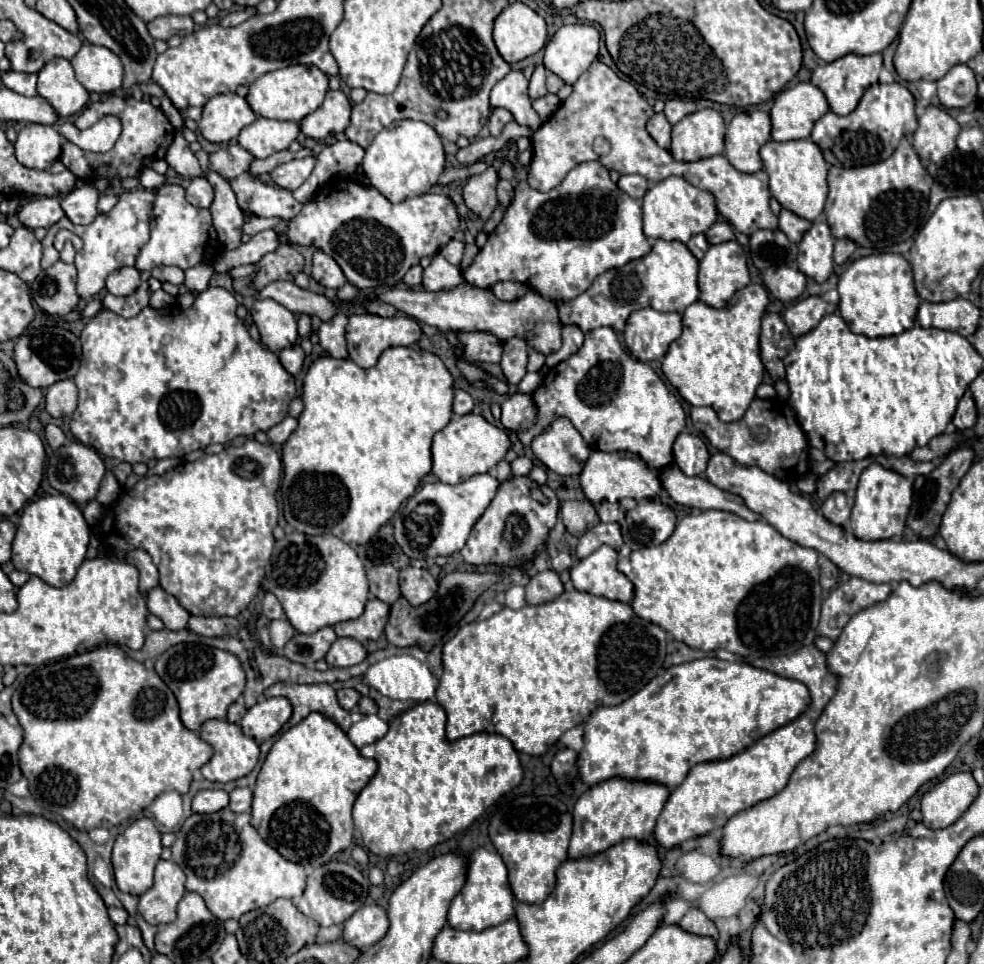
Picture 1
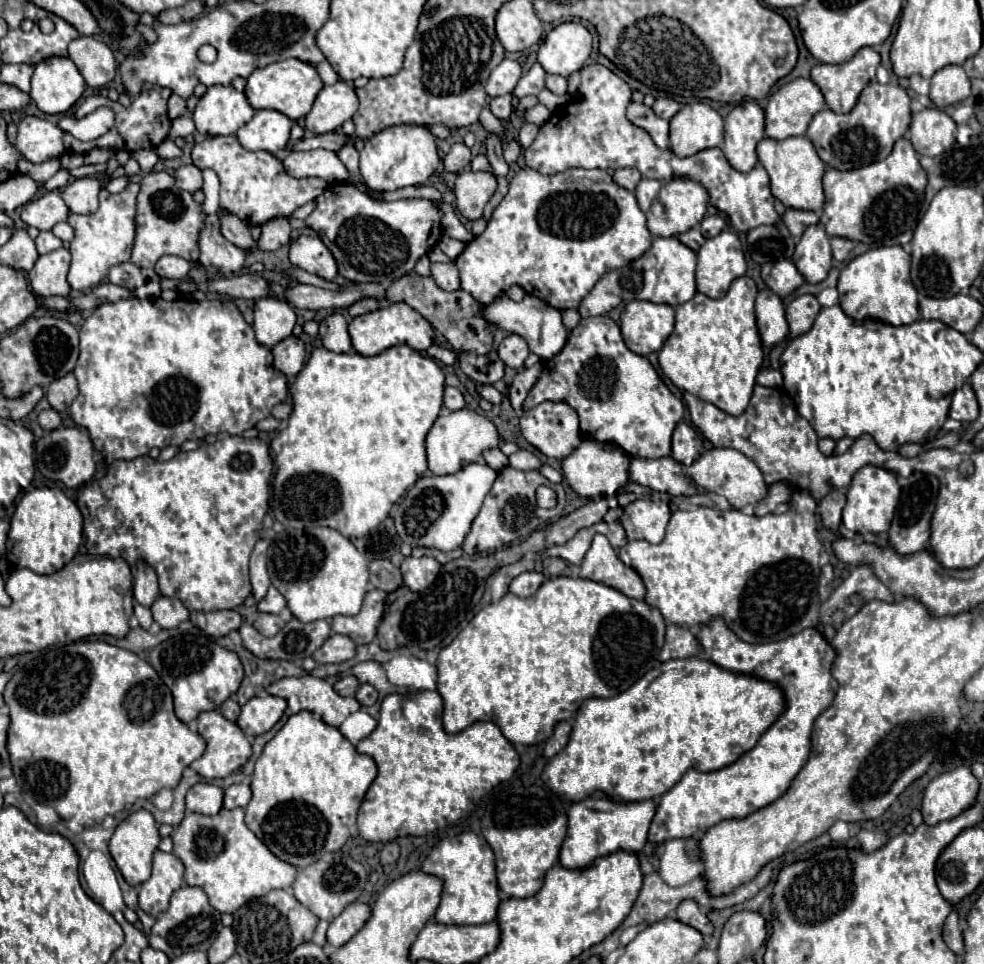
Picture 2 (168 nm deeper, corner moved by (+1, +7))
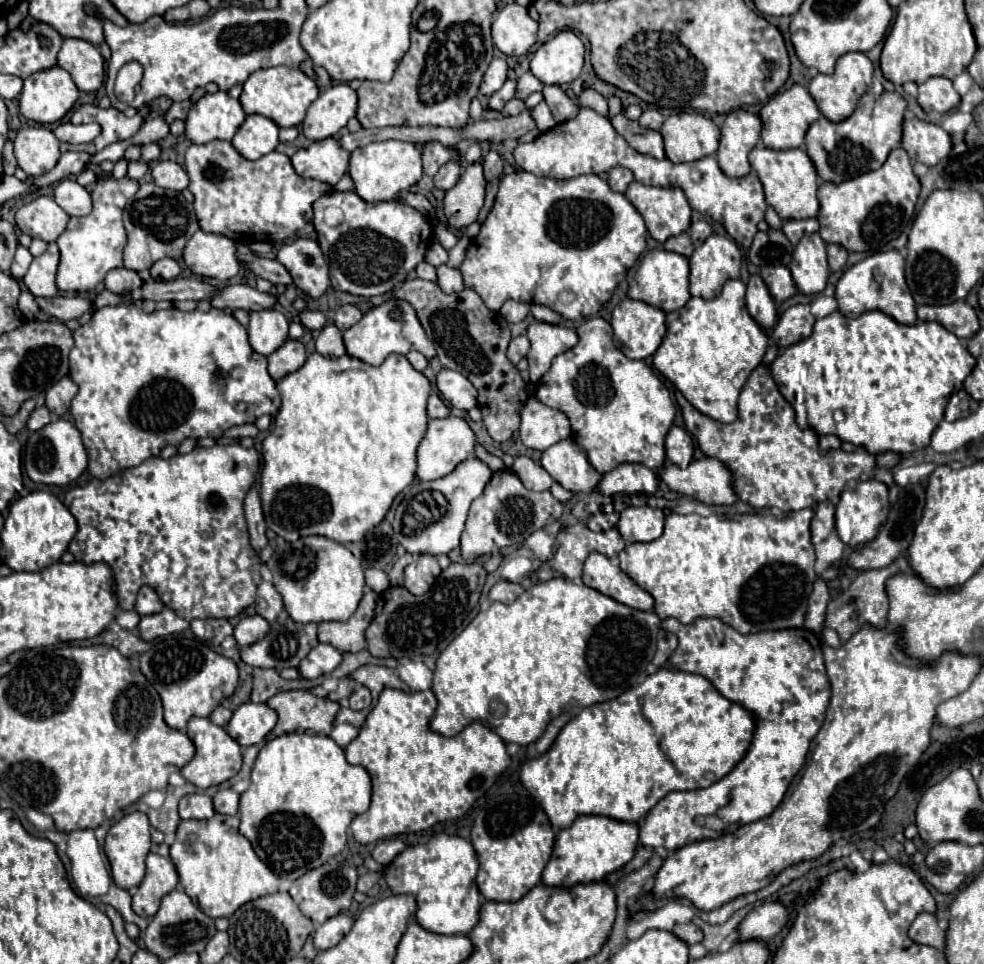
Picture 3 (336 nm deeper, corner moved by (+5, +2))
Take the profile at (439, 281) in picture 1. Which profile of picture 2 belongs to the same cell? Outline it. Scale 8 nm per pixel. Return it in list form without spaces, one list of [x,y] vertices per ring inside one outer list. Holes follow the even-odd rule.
[[[432,263],[432,277],[444,291],[456,291],[460,287],[460,277],[456,265]]]

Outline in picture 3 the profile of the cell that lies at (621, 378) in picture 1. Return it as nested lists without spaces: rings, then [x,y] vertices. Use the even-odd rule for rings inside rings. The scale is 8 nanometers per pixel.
[[[588,318],[576,328],[578,344],[568,352],[562,352],[554,358],[550,370],[536,384],[536,398],[550,408],[562,410],[572,424],[572,438],[586,452],[590,464],[606,474],[618,464],[640,462],[652,470],[664,466],[664,438],[674,422],[676,408],[672,404],[670,392],[664,382],[650,370],[642,360],[628,360],[618,348],[612,346],[612,326],[604,318]]]

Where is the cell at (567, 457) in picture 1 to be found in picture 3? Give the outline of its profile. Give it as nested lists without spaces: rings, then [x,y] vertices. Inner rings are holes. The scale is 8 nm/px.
[[[530,396],[524,406],[518,432],[524,446],[540,452],[572,436],[570,420],[566,418],[566,414],[538,402],[534,396]]]

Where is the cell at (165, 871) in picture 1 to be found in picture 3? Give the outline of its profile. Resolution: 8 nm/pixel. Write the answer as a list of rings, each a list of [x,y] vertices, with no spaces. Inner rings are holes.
[[[150,852],[146,858],[146,876],[132,896],[132,910],[142,918],[152,918],[158,912],[162,898],[178,886],[178,872],[170,858]]]

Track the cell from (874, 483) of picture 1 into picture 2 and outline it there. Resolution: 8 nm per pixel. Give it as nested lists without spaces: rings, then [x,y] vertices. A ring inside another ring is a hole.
[[[866,465],[862,467],[850,483],[848,495],[846,495],[846,507],[842,511],[842,523],[848,531],[852,533],[882,533],[888,531],[894,509],[898,505],[898,497],[900,497],[900,485],[896,483],[896,475],[882,469],[882,467],[874,467],[874,465]]]

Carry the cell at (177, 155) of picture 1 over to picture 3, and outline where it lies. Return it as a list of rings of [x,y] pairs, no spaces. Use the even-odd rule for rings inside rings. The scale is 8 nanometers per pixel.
[[[198,228],[184,248],[186,266],[206,278],[220,282],[234,278],[240,270],[240,262],[234,256],[234,242],[222,234],[210,234]]]

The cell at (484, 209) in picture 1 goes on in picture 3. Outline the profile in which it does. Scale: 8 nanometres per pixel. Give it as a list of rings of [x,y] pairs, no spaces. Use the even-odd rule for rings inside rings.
[[[474,162],[462,172],[456,186],[452,186],[444,196],[444,214],[448,226],[466,228],[468,224],[476,222],[484,204],[484,192],[486,180],[482,174],[482,164]]]

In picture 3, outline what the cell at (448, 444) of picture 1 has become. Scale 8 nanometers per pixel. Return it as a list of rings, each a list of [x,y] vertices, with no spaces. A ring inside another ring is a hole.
[[[448,416],[448,418],[430,419],[428,432],[422,438],[422,442],[418,446],[418,452],[416,452],[416,460],[418,460],[416,476],[420,480],[438,480],[446,474],[450,474],[460,462],[464,462],[466,458],[470,458],[474,454],[476,444],[478,444],[476,434],[464,418]]]

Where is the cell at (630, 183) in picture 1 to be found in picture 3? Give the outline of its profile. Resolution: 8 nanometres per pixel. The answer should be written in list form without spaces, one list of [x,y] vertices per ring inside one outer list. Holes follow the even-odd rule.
[[[616,166],[616,168],[612,168],[612,170],[608,172],[608,184],[610,184],[610,188],[616,190],[616,192],[624,192],[632,180],[634,180],[634,174],[632,174],[628,168]]]

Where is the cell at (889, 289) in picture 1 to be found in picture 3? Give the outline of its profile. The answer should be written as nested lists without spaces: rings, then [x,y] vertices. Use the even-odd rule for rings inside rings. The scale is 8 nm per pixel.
[[[888,250],[888,252],[876,252],[864,260],[860,260],[852,268],[848,268],[836,284],[838,310],[848,318],[856,318],[870,310],[880,310],[900,324],[914,324],[916,322],[916,304],[906,286],[904,264],[906,264],[906,260],[900,256],[898,250]]]

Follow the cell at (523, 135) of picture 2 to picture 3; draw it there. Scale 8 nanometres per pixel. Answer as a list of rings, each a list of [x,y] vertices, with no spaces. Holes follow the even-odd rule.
[[[512,98],[512,100],[504,106],[502,116],[518,116],[522,110],[526,110],[526,104],[524,104],[522,100],[518,100],[518,98]]]

